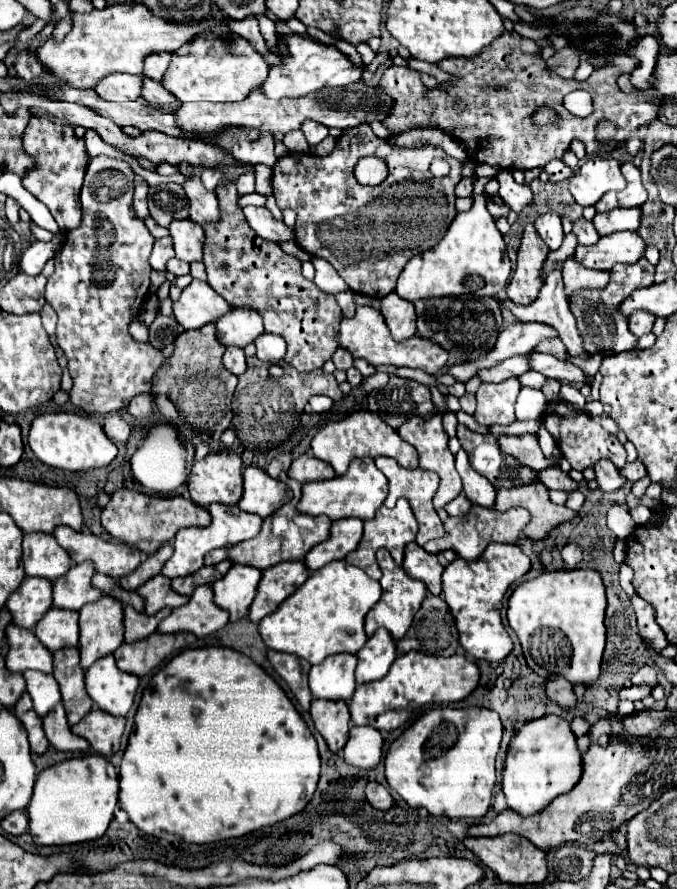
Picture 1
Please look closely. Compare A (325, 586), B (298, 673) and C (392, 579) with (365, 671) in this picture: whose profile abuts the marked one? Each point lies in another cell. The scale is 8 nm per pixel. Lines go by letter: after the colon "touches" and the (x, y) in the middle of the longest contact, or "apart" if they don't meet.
A: touches (363, 646)
B: apart
C: touches (390, 633)

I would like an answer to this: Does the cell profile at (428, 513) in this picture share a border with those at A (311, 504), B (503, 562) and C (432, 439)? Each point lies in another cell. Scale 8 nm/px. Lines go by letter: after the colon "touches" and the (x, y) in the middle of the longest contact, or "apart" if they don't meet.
A: touches (385, 477)
B: apart
C: touches (438, 484)

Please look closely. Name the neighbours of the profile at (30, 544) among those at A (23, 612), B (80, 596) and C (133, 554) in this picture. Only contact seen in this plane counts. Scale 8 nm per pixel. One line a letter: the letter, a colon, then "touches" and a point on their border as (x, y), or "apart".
A: touches (39, 577)
B: touches (64, 573)
C: touches (63, 547)

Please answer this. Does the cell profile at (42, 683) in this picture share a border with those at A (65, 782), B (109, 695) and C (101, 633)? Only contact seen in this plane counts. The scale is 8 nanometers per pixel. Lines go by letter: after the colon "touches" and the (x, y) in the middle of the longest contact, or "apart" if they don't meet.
A: apart
B: apart
C: apart

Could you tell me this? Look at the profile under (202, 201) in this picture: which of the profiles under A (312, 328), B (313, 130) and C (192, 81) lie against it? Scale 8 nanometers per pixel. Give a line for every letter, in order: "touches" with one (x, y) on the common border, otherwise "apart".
A: touches (218, 208)
B: apart
C: apart

